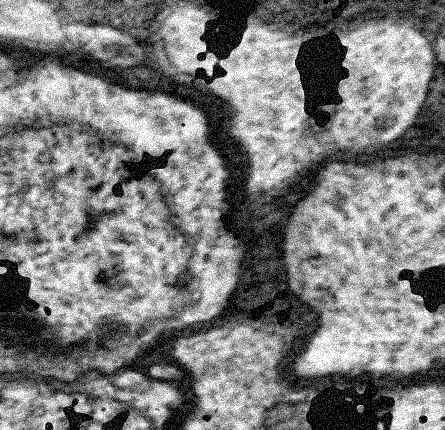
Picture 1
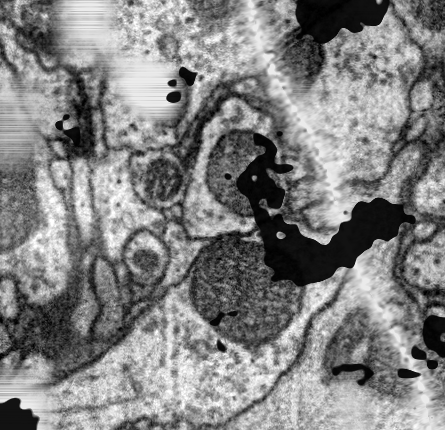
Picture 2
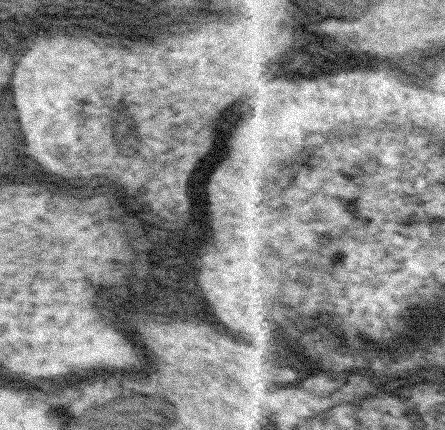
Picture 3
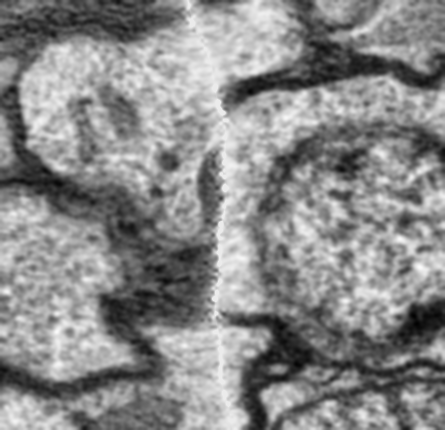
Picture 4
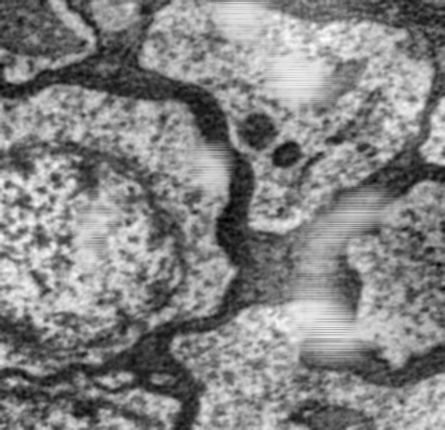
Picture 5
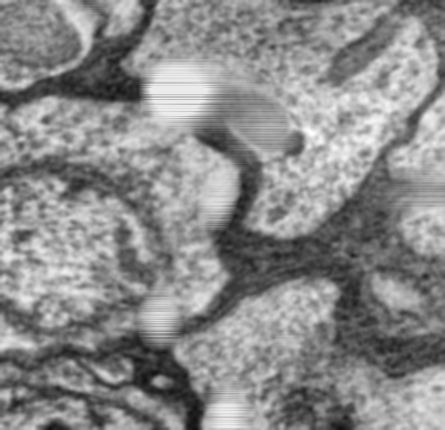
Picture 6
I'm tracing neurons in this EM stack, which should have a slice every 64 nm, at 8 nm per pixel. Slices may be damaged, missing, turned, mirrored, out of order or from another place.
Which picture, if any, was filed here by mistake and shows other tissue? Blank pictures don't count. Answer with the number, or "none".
2

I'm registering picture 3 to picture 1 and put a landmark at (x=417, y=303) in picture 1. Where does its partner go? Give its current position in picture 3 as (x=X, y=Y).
(x=12, y=295)

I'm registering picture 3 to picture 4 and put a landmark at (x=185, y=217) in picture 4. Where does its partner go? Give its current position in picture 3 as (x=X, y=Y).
(x=173, y=211)

